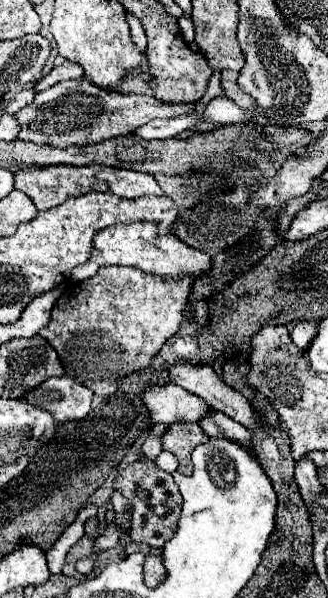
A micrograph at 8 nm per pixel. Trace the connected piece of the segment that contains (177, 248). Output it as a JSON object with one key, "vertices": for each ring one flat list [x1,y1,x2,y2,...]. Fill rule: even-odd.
{"vertices":[[136,221,136,223,116,223,114,227,100,229,94,237,94,247,92,247,90,259,84,265,74,267,74,271,72,271,74,281,82,281,82,279,96,275,96,271,104,265,130,265,130,267,138,267,152,275,162,275,164,279,186,277,186,275,200,277,204,271,210,269,210,255,182,243,178,239,178,235,174,233,174,229,170,229,166,235,160,235,158,223]]}

